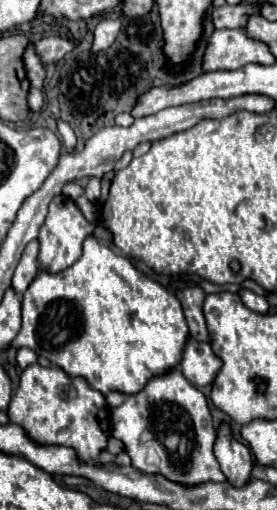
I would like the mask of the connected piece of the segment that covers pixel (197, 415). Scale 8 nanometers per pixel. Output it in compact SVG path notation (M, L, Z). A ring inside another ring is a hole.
M178 368L164 376L152 378L146 388L126 398L118 408L110 410L112 436L122 440L132 458L132 466L168 476L178 484L224 482L224 474L214 456L216 428L206 402L206 396L194 388Z

